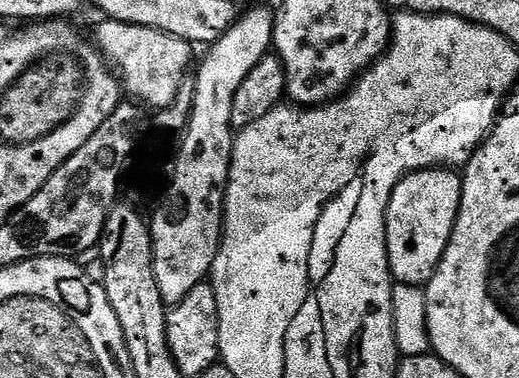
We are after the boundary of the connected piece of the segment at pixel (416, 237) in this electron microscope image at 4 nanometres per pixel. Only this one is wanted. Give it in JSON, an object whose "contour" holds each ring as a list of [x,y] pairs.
{"contour":[[[452,168],[420,169],[407,173],[395,187],[385,212],[385,246],[389,272],[402,285],[428,285],[435,275],[461,210],[461,183]]]}

